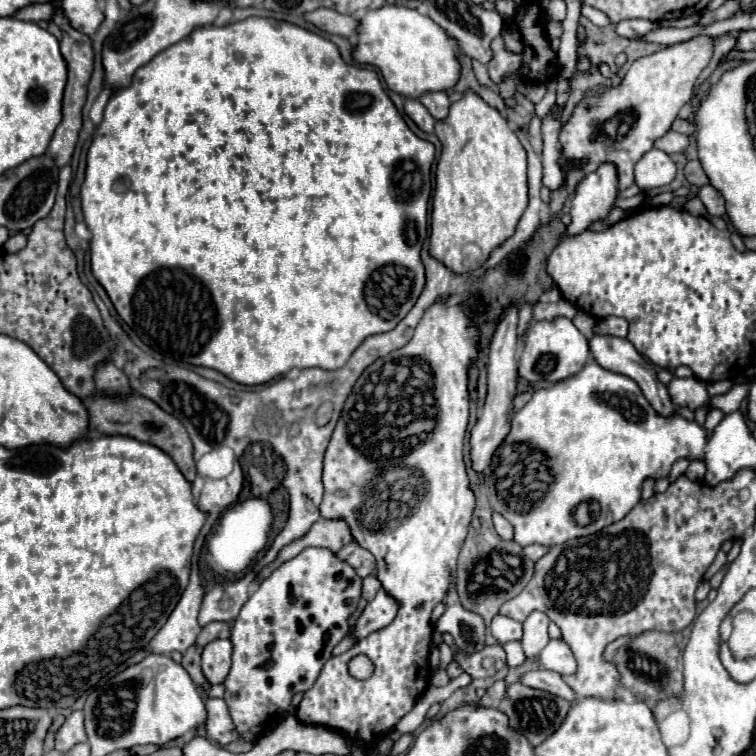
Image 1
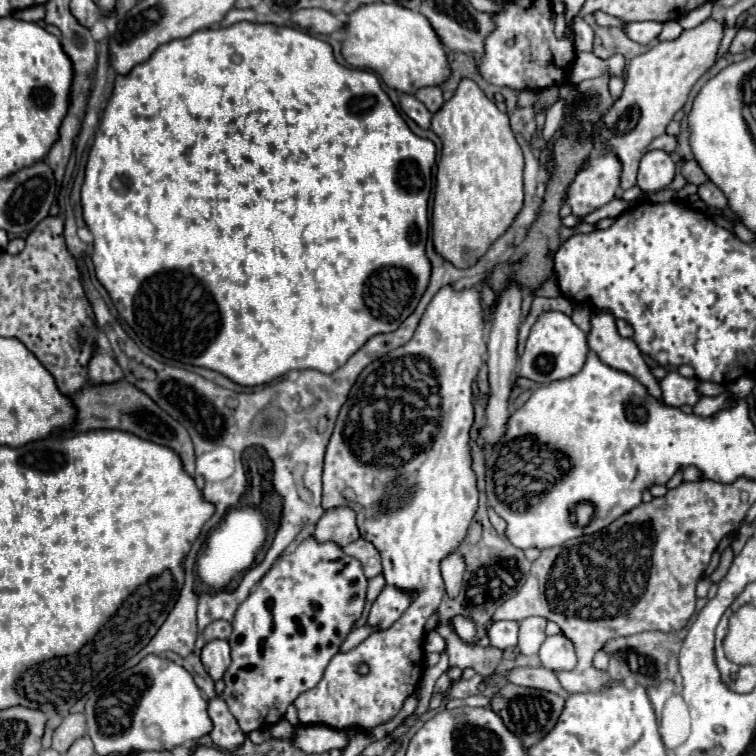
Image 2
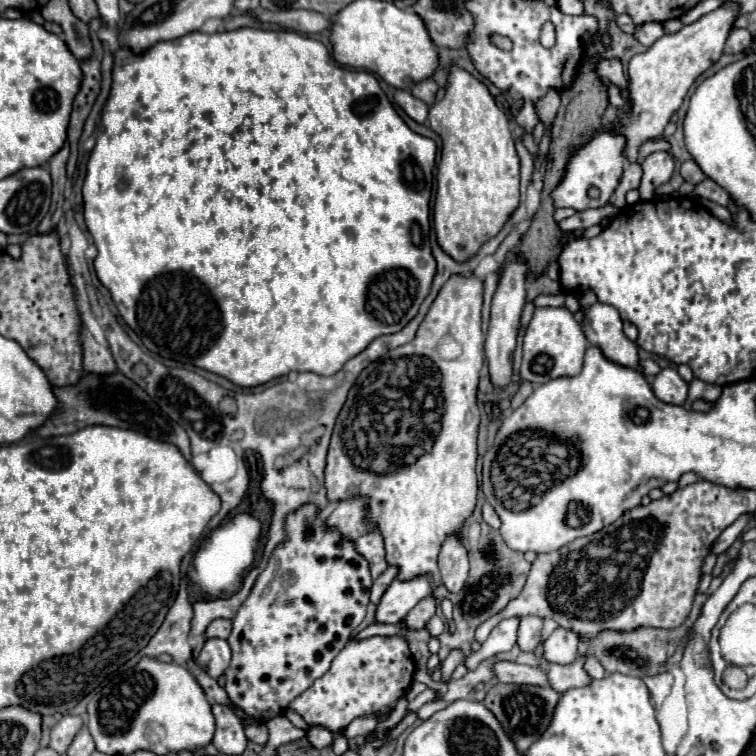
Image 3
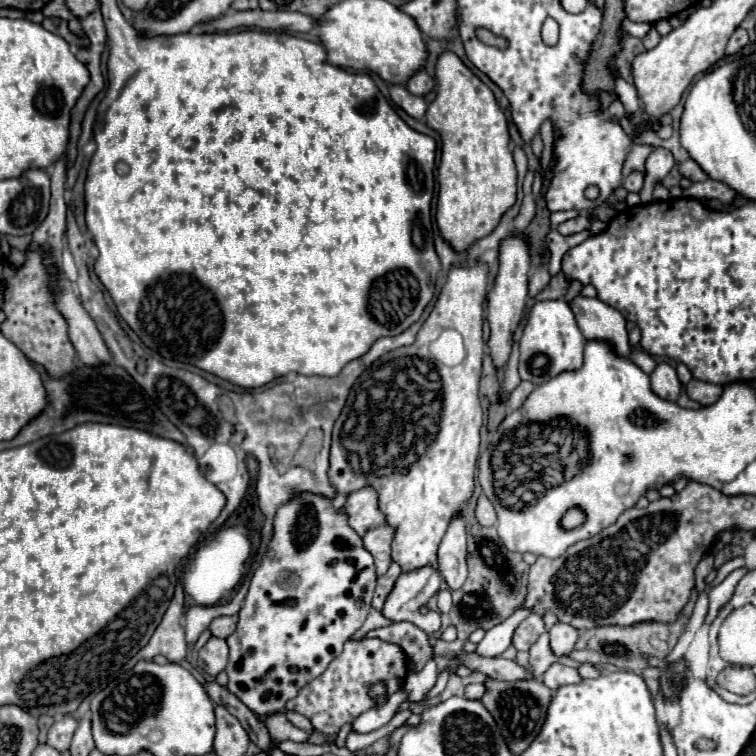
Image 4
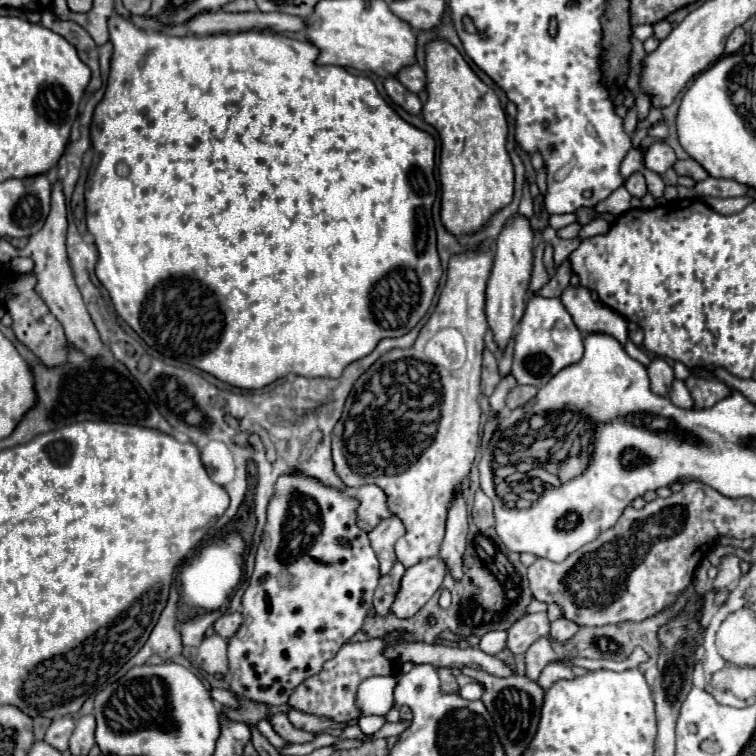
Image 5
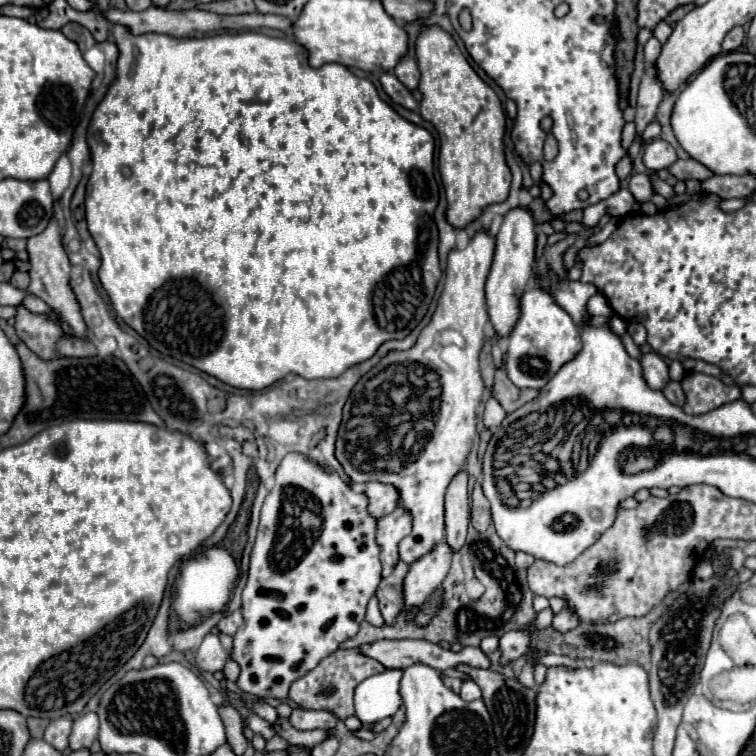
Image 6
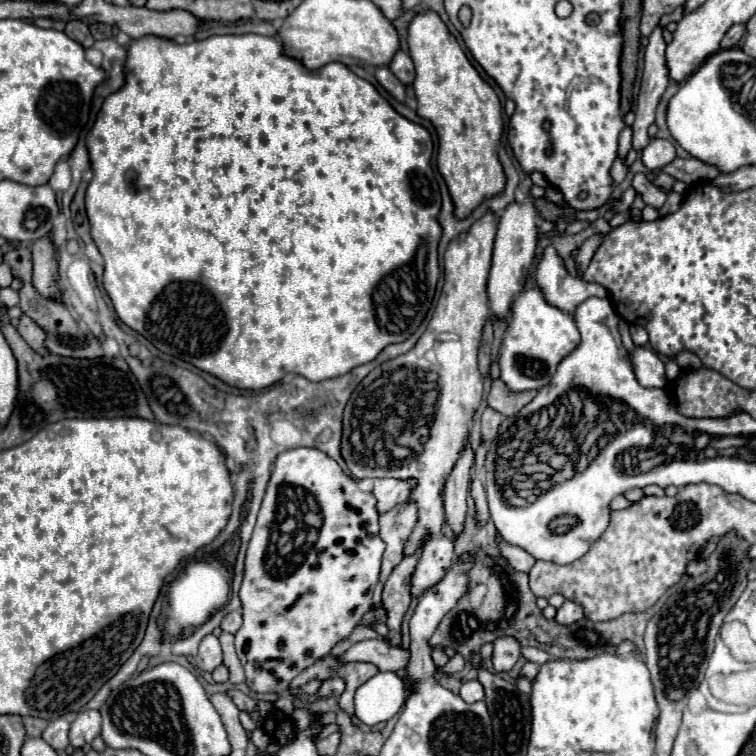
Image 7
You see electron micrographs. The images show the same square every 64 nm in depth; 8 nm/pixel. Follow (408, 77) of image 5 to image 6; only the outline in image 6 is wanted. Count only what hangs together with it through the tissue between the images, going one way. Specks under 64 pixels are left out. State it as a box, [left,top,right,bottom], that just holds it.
[394,56,420,90]

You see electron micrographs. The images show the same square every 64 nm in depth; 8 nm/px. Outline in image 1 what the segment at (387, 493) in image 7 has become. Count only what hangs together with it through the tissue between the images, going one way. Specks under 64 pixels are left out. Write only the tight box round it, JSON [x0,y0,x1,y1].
[256,518,352,580]

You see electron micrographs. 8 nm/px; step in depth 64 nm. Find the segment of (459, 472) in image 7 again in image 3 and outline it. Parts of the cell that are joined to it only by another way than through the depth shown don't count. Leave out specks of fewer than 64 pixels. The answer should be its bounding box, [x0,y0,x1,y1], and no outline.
[438,536,468,592]

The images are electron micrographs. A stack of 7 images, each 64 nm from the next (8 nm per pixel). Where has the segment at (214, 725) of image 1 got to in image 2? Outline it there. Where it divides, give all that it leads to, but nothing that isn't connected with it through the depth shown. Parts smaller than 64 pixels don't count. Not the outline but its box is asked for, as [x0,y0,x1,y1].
[208,698,246,752]

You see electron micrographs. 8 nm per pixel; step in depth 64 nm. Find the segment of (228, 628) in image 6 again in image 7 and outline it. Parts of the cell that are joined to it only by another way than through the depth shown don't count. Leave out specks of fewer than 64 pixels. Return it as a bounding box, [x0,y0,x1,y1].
[220,610,242,634]

